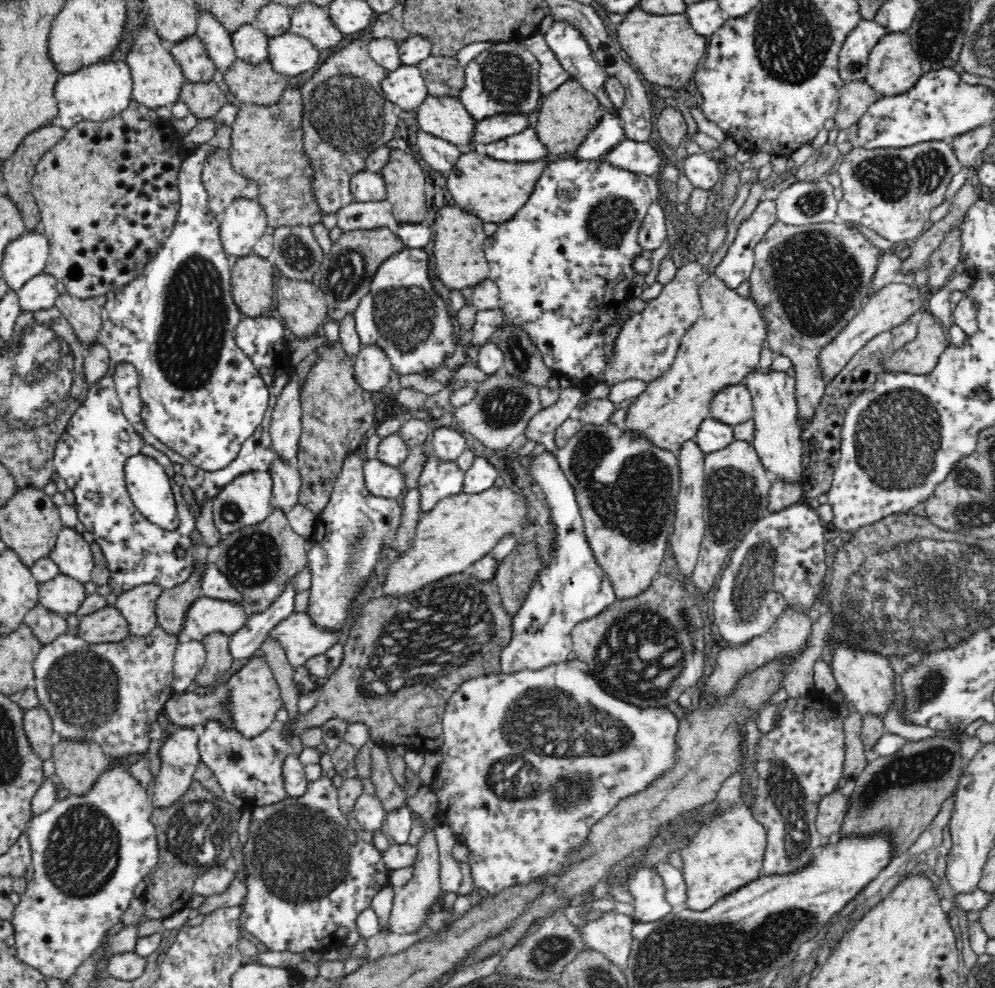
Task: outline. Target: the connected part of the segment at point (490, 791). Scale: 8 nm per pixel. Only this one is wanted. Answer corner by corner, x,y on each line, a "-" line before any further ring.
576,659
562,662
560,664
553,664
552,666
548,666
548,668
542,668
542,670
520,670
520,672
516,672
514,674
504,674
500,672
500,674
494,673
488,676
479,676
478,678
468,680
462,684
462,686
458,688
458,690
454,692
454,695
449,699
441,722
443,724
443,738
437,745
436,749
438,752
442,753
442,762
440,763
440,766
438,766
436,776
430,784
431,791
436,793
438,798
444,799
444,802
446,802
446,819
444,823
446,823
448,827
454,831
457,841
468,846
471,852
469,854
468,863
470,865
472,890
469,893
456,898
453,904
453,909
458,915
466,914
466,912
472,912
472,908
480,904
480,900
482,900
483,897
479,892
488,892
490,895
494,895
496,893
502,892
502,890
506,888
529,883
536,878
540,878
540,876
546,877
554,875
564,862
566,851
569,851
576,845
584,844
584,842
586,842
586,836
588,836
589,828
592,827
593,824
596,824
603,816
608,815
619,800
624,799
625,796
630,796
636,794
636,792
640,792
642,789
644,789
644,787
649,786
649,784
652,783
654,779
657,779
657,776
660,776
665,770
668,770
672,766
672,763
677,757
677,741
675,740
675,736
678,734
679,727
682,724
681,718
678,718
678,716
674,715
674,713
666,711
665,707
639,708
631,706
626,702
622,702
622,700
618,700
610,696
609,693
604,692
604,690
602,690
602,688
600,688
598,684
592,680
592,676
588,674
587,664

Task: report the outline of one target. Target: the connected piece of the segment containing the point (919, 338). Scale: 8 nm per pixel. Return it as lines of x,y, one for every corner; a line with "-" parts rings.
924,312
914,340
894,352
884,362
884,370
928,374
938,364
948,340
948,333
942,322
930,313

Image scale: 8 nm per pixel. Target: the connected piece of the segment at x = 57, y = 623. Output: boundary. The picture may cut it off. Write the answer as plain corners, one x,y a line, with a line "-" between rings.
39,604
24,615
24,623
43,646
68,632
65,619
64,615
47,610

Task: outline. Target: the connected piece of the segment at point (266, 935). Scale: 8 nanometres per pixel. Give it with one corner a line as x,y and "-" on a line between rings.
325,774
315,780
314,782
307,782
306,792
299,797
286,797
280,802
257,806
253,808
250,815
250,826
248,827
248,842
242,847
242,868
245,879
246,894
242,899
239,926
246,928
250,934
253,934
262,943
264,943
268,950
276,952
301,952
303,950
321,950
333,946
334,948
343,948
343,944
348,932
354,930
354,920
362,910
372,906
372,900
376,893
384,886
388,885
388,872
386,865
383,863
381,852
370,842
364,842
357,836
354,828
347,824
344,812
340,808
338,788
332,784
329,777

